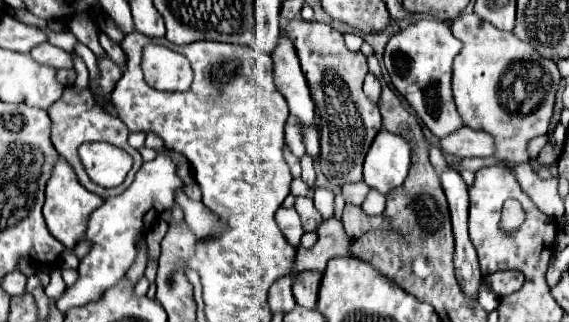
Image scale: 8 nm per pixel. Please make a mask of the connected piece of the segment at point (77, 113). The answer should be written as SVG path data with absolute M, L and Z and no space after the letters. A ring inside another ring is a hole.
M66 87L66 89L64 89L64 95L48 109L48 115L50 115L50 119L52 119L52 143L54 143L56 151L72 165L72 169L74 169L76 175L78 175L78 181L80 181L88 191L98 193L100 197L108 199L108 197L120 195L120 193L132 183L136 171L138 171L140 165L142 165L142 157L140 157L140 153L138 153L136 149L132 149L132 147L128 145L128 141L126 141L126 137L128 137L128 127L124 127L124 123L122 123L118 117L104 113L104 109L96 105L96 101L94 101L94 97L92 97L90 91L80 91L80 93L76 93L72 87ZM86 141L106 141L106 143L110 143L110 145L114 145L114 147L120 147L120 149L128 151L128 155L132 155L134 165L132 165L132 169L130 169L130 173L128 173L128 177L126 177L126 181L124 181L122 185L112 187L112 189L106 189L106 187L94 185L94 183L90 181L90 177L86 175L86 171L84 171L84 167L82 167L82 163L80 163L80 159L78 159L78 153L76 153L78 147L80 147L82 143L86 143Z

